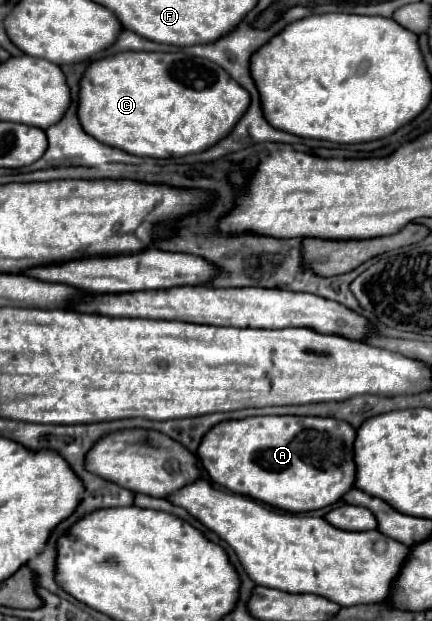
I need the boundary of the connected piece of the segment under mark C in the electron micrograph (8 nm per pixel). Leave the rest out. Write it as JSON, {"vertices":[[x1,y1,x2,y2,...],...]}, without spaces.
{"vertices":[[118,52,90,62,82,74,78,120,86,134,106,146,114,146,134,156,168,158,202,152,218,142,218,138,238,122,248,104,250,96,246,90,210,60,186,56,184,52]]}

